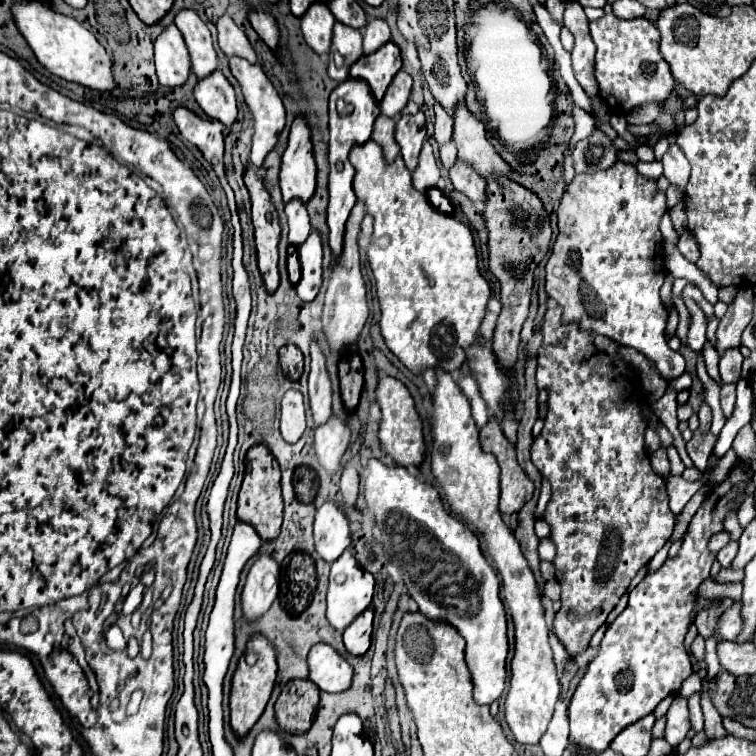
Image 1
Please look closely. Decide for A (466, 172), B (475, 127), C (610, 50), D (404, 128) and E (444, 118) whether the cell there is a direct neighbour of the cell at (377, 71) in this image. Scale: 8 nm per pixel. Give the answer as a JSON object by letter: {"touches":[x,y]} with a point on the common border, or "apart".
{"A":"apart","B":"apart","C":"apart","D":"apart","E":"apart"}

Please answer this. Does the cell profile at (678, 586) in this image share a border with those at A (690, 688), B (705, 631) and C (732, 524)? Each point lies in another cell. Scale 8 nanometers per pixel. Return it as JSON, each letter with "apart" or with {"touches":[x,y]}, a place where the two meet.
{"A":{"touches":[683,681]},"B":{"touches":[707,608]},"C":{"touches":[725,518]}}

